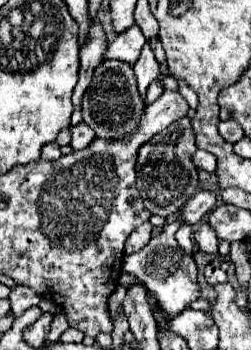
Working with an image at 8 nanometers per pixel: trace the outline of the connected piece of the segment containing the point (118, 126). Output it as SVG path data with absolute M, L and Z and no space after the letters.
M106 59L98 65L98 69L94 71L94 79L88 87L88 93L84 93L84 99L82 99L84 123L96 131L96 137L102 137L108 141L120 141L132 135L140 125L144 107L146 103L138 91L134 67L120 59Z

